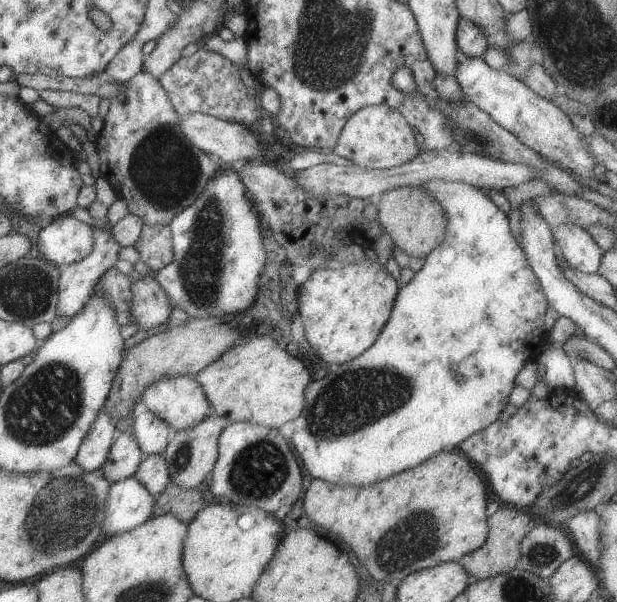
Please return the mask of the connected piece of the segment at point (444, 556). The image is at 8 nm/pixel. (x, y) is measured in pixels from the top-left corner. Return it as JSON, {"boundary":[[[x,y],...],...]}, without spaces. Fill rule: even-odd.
{"boundary":[[[440,451],[418,467],[374,485],[332,485],[312,479],[304,491],[306,517],[338,535],[374,579],[392,585],[410,573],[458,561],[480,549],[488,539],[484,511],[490,501],[484,475],[462,451]]]}

